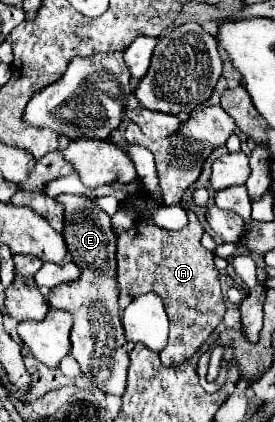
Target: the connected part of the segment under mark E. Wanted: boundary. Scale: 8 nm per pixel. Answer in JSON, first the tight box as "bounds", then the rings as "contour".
{"bounds":[49,194,129,396],"contour":[[[61,194],[57,196],[57,200],[65,204],[67,212],[63,236],[67,240],[73,262],[77,262],[83,268],[83,274],[75,282],[67,282],[53,288],[49,304],[51,308],[61,308],[71,312],[75,322],[85,322],[85,324],[73,324],[71,328],[71,356],[79,362],[83,374],[103,392],[123,396],[127,388],[129,354],[127,354],[127,340],[123,338],[121,330],[119,304],[117,304],[119,300],[119,288],[115,280],[117,240],[115,234],[111,232],[111,216],[101,212],[83,196]]]}

